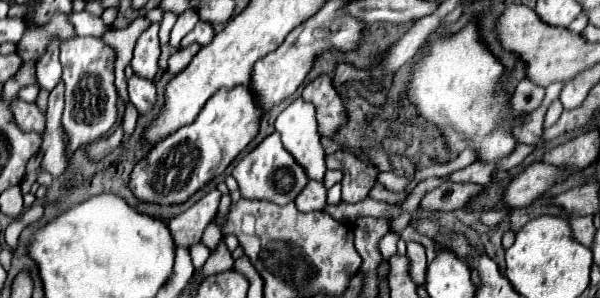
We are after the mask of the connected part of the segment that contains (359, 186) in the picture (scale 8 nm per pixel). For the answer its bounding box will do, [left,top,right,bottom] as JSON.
[326,152,380,202]

